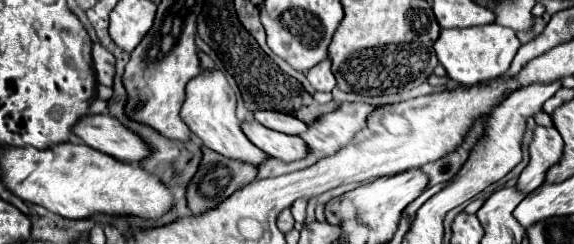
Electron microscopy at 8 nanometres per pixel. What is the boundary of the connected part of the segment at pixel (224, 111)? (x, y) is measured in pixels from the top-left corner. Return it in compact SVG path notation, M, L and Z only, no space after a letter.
M201 72L197 78L193 78L187 84L187 98L183 102L181 108L181 116L187 122L187 126L191 128L191 132L209 148L219 152L225 158L231 160L239 160L239 162L247 162L253 166L263 164L263 160L267 160L269 156L263 154L261 148L255 148L255 144L251 144L251 140L247 140L247 136L241 130L241 120L235 114L235 92L231 90L227 78L219 72Z

